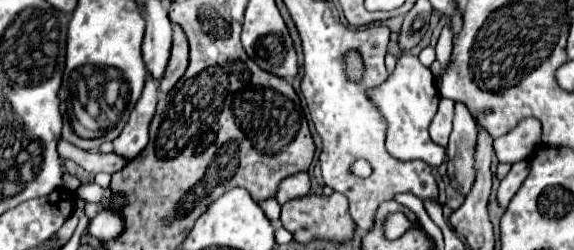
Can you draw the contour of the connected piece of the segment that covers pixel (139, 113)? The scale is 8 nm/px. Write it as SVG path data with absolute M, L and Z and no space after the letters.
M147 77L145 89L135 109L131 111L129 123L125 125L121 135L113 141L115 155L123 157L125 161L133 161L145 149L149 141L149 125L155 115L155 105L157 105L157 83L151 77Z

